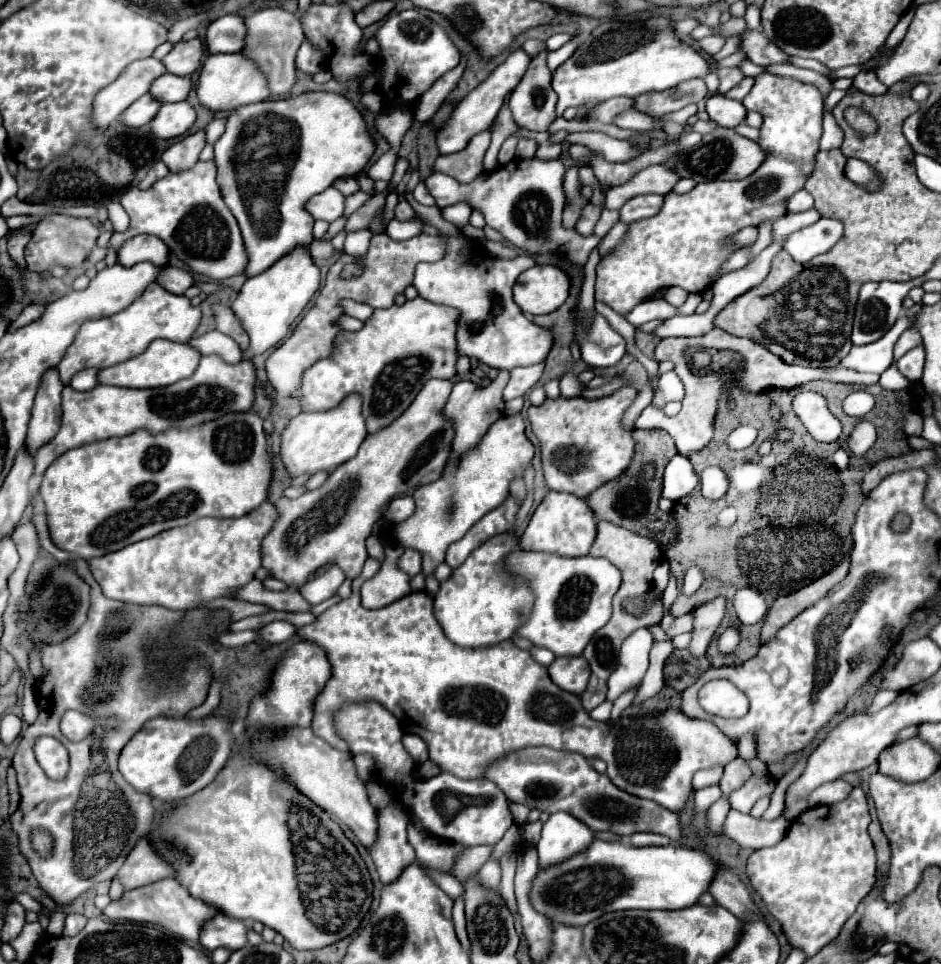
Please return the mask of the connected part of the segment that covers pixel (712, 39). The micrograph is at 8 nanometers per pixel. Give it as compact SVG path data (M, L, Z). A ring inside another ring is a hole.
M706 36L706 38L702 38L702 40L698 40L698 46L700 46L700 50L704 50L706 54L716 54L716 52L720 52L720 48L724 46L724 42L726 42L726 38L724 36Z

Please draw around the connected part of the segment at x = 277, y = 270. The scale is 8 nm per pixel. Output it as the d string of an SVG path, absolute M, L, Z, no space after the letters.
M296 248L294 252L290 252L290 256L278 260L278 264L274 264L266 272L248 278L238 292L238 298L232 302L232 312L250 336L250 348L248 352L244 352L244 360L250 360L282 342L288 336L292 322L308 306L318 288L320 268L312 262L310 250L306 248Z

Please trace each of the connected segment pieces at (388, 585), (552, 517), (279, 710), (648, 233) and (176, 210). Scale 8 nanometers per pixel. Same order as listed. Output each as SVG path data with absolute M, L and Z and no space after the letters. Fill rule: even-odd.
M402 544L386 548L386 556L380 572L362 584L362 606L382 608L411 592L410 576L398 568L398 560L404 552Z
M550 492L542 504L532 514L532 520L528 528L522 534L522 548L532 552L552 552L562 556L586 556L590 552L590 546L596 538L596 520L594 512L590 510L588 502L572 496L572 494L558 494Z
M308 640L294 644L276 664L270 688L252 700L246 724L266 724L266 728L286 728L286 724L310 726L314 718L314 700L322 692L330 676L332 664L318 644Z
M762 72L754 78L754 86L748 96L742 100L748 110L760 112L764 124L760 128L760 148L766 152L766 162L752 176L736 182L704 182L698 184L688 194L668 192L658 214L632 222L632 236L624 238L622 246L600 260L596 268L596 300L602 300L618 314L628 314L636 304L648 300L658 290L680 286L686 292L704 292L718 278L722 264L732 256L734 244L732 236L752 224L764 220L778 220L786 214L786 200L804 188L808 172L814 170L814 158L818 152L818 142L822 136L822 94L816 86L798 82L794 78L774 76Z
M212 160L196 162L194 168L182 174L168 174L148 190L128 186L120 196L120 204L130 216L130 230L126 234L118 234L124 236L122 242L136 234L154 234L160 236L170 252L184 260L194 272L214 280L244 274L248 252L238 222L222 200L216 184L216 164Z

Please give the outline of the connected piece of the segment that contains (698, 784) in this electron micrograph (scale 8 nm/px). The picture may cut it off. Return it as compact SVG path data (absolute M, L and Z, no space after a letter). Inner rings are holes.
M708 768L708 770L700 770L694 774L694 780L692 780L692 786L694 790L700 790L700 788L706 788L706 786L714 786L722 776L722 768Z

